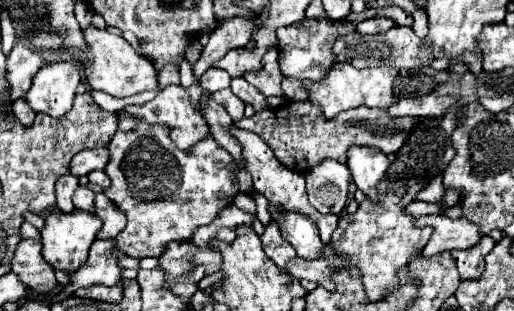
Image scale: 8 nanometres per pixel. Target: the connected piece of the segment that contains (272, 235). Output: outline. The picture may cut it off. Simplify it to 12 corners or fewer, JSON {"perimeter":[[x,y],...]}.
{"perimeter":[[278,223],[262,233],[266,255],[280,271],[296,259],[294,247],[282,237]]}

